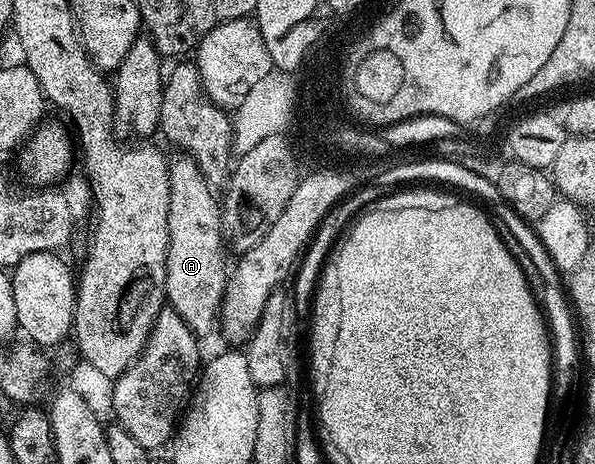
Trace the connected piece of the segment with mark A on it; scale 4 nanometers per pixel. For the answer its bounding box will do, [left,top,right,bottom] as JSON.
[165,156,229,339]

